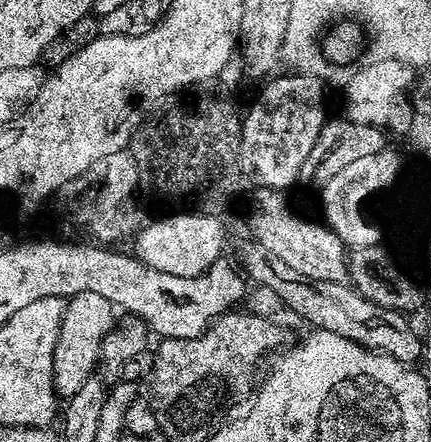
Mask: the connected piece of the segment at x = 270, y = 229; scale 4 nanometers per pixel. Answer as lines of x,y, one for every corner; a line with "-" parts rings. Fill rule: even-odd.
257,188
252,200
252,213
248,224
252,227
255,243
266,246
282,262
306,274
311,280
340,280
349,275
350,264
344,261
346,245
333,228
328,227
323,219
312,220
312,212
300,204
292,204
287,191
279,192
273,188

